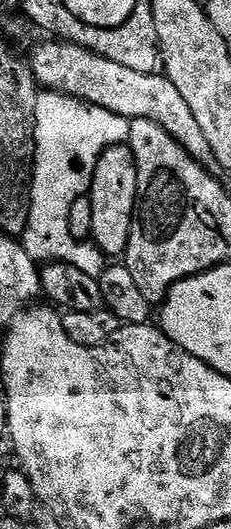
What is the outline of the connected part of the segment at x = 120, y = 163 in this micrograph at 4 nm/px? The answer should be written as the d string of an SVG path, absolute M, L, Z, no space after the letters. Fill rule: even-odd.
M127 144L112 146L110 150L103 153L102 158L97 160L89 191L93 216L91 238L104 255L126 255L136 196L137 168L131 155L131 147Z

